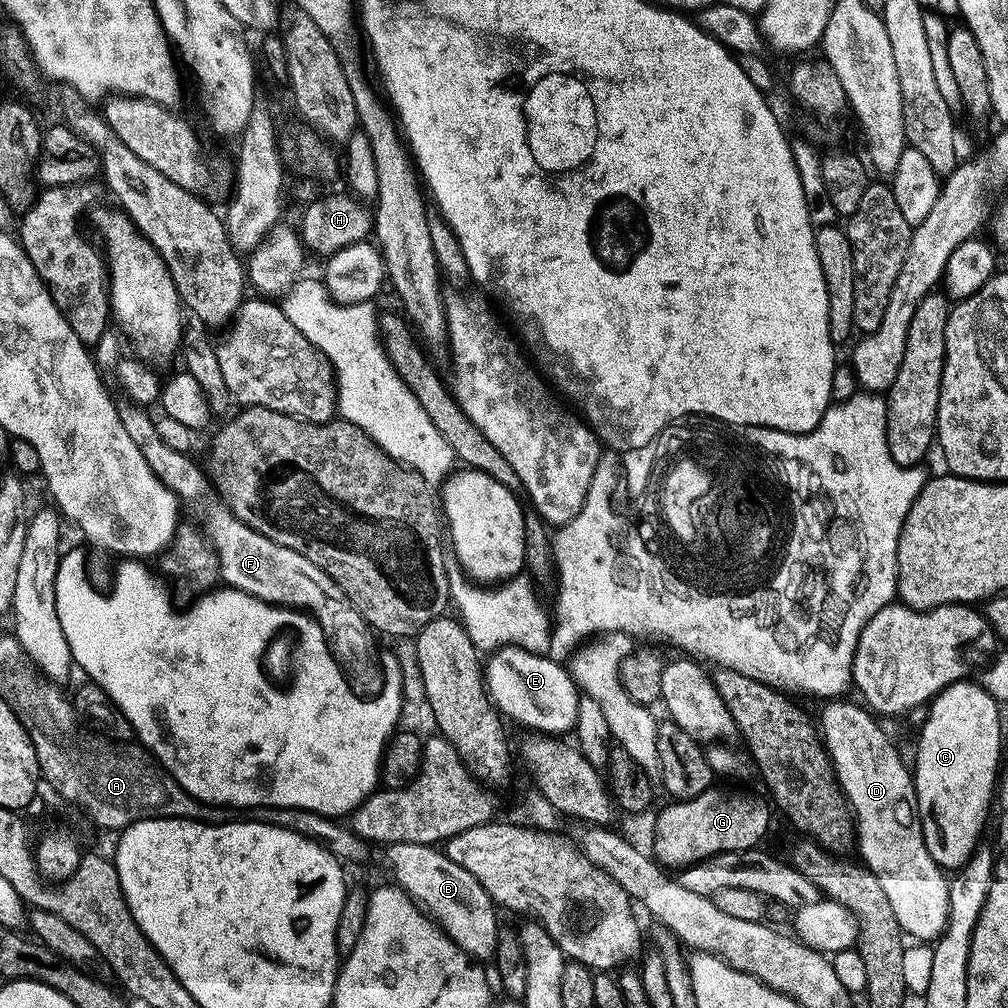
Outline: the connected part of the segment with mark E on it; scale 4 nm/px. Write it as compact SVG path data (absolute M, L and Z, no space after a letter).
M507 647L497 648L487 657L483 665L484 687L488 689L488 698L496 706L496 711L501 717L509 721L517 720L520 724L526 724L540 734L564 734L571 733L576 727L578 710L580 709L581 693L578 685L572 679L571 672L563 663L551 660L547 654L539 652L527 652L521 648Z

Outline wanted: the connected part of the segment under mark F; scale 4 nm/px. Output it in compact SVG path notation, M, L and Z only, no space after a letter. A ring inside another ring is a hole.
M124 402L119 405L119 409L120 421L122 426L126 426L126 434L130 434L134 446L142 450L150 470L154 470L157 478L178 497L185 509L188 507L192 511L191 519L203 529L212 543L220 563L220 579L227 587L265 600L268 604L278 604L281 608L307 610L312 619L320 623L331 643L338 646L358 649L373 641L373 633L352 604L343 598L337 599L337 604L332 604L332 596L339 597L341 591L321 568L314 566L314 562L310 562L308 558L302 558L298 550L290 550L290 546L270 542L270 538L258 534L258 530L254 530L249 524L243 524L220 499L207 471L201 465L199 468L191 460L191 455L170 450L170 446L162 442L155 419L151 415L148 417L141 405ZM205 496L211 500L200 503Z

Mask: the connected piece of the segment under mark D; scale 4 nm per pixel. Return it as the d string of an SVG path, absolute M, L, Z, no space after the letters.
M833 698L829 699L827 703L825 703L823 706L825 706L824 709L820 712L820 720L818 719L818 731L820 733L820 739L824 742L824 749L828 752L828 757L832 759L832 769L836 771L836 780L838 783L840 783L840 788L844 792L844 798L848 802L848 807L851 808L852 814L854 817L854 836L855 839L858 841L858 848L860 844L860 856L859 859L862 861L864 867L869 868L871 872L873 872L876 877L878 878L878 882L880 885L882 885L882 891L886 894L886 898L890 898L890 906L894 909L894 918L898 918L898 922L900 923L900 931L901 933L907 934L909 937L912 935L911 938L913 941L916 942L935 942L939 940L940 935L944 932L944 927L946 926L948 922L948 881L949 877L945 875L945 873L942 871L939 864L936 863L936 859L932 857L930 854L930 850L926 850L926 842L924 841L924 835L922 834L922 826L920 825L920 813L916 811L916 781L914 779L913 773L910 771L909 765L908 768L906 765L904 765L904 760L902 757L900 757L900 752L898 749L895 748L894 745L892 745L892 740L890 737L887 736L886 733L884 733L884 728L882 725L879 724L881 721L877 719L875 715L867 707L861 706L859 703L851 704L850 701L846 700L848 698Z

